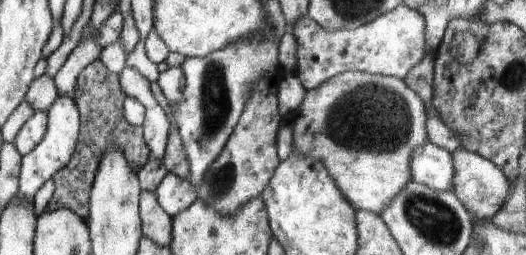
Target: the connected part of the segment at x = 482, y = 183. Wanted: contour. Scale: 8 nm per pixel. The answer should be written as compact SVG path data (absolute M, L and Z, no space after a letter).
M466 150L452 152L454 160L454 180L452 180L452 193L466 206L472 217L488 219L493 218L504 206L510 196L510 180L504 176L504 172L498 169L478 154Z

